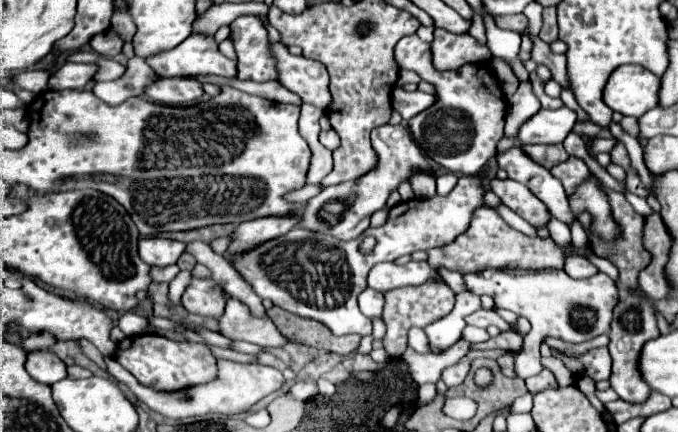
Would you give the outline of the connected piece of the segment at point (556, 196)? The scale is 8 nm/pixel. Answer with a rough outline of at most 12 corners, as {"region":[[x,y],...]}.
{"region":[[520,146],[496,152],[524,184],[558,220],[574,220],[562,182]]}

